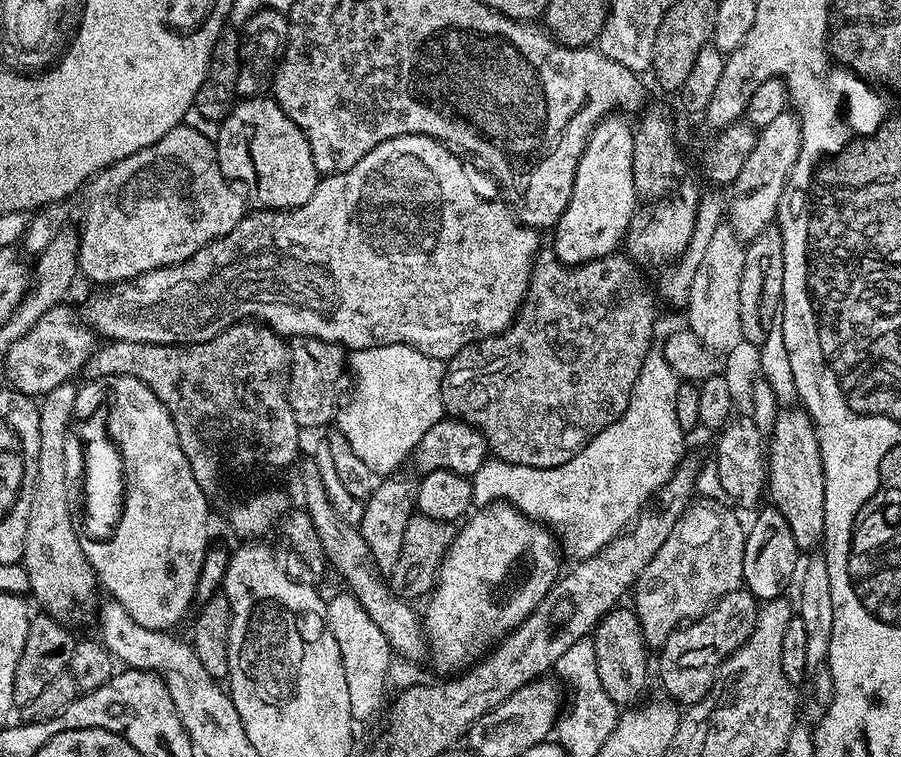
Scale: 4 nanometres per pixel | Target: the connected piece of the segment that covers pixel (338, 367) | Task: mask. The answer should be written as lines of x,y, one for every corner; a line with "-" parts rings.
313,336
291,337
288,346
288,400
296,413
301,430
320,428
333,423
338,412
336,387
340,375
346,372
346,352
339,344
319,340

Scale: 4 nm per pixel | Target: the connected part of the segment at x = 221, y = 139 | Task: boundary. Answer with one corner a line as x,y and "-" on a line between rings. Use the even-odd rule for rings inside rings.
267,95
240,98
233,103
231,110
223,120
219,121
215,138
216,157
220,160
221,168
232,178
240,176
239,183
246,189
257,209
287,210
302,206
314,194
318,183
318,173
314,166
314,154
310,154
310,142
298,126
276,104
275,99

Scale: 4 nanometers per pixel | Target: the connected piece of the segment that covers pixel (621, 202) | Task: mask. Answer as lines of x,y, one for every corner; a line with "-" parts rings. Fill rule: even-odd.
609,114
598,121
595,130
590,134
590,138
586,142
584,147
584,153
582,158
578,162
578,170
576,171
576,177
574,178
574,190
570,194
570,202
566,206
566,210
561,216
555,221
554,233
556,232
556,245
554,245
554,251
563,264
566,265
578,265
578,264
589,264
592,260
605,259
617,251
616,248
625,243
626,237
633,227
634,221
632,221
632,215
636,212
636,204
638,205
638,197
636,194
636,187
634,186
634,170
632,169
632,159
634,158
634,138
632,137
634,128
630,123
628,125
629,117
624,114

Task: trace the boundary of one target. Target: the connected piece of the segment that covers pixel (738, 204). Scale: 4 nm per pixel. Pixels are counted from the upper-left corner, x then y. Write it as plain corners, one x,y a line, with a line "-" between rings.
785,110
762,128
757,135
754,150
742,166
735,182
730,186
737,195
730,200
728,222
739,234
741,240
747,242
757,237
764,228
775,221
777,206
780,204
782,190
791,174
794,162
797,161
801,149
800,119
795,113

